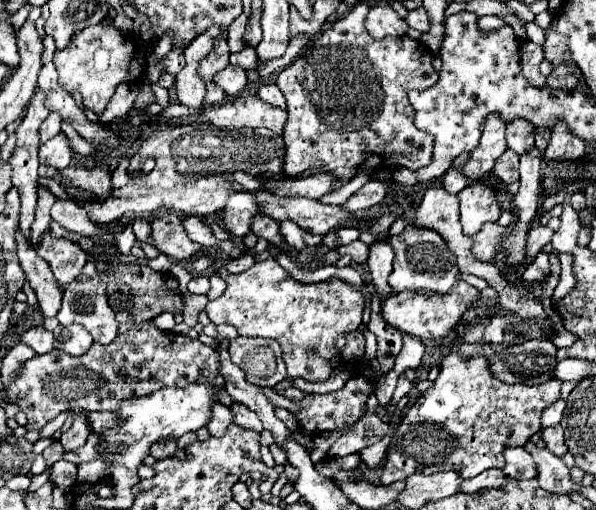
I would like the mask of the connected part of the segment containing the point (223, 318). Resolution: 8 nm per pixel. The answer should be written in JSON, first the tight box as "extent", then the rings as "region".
{"extent":[205,258,365,382],"region":[[[273,258],[253,264],[243,274],[229,274],[223,268],[219,274],[227,282],[227,288],[205,310],[213,324],[231,324],[239,336],[277,340],[283,350],[289,378],[301,376],[309,382],[329,378],[331,360],[339,354],[335,340],[341,334],[349,334],[361,326],[361,314],[365,308],[361,290],[355,290],[351,284],[339,278],[319,284],[301,284],[293,280],[289,272],[283,270]]]}

